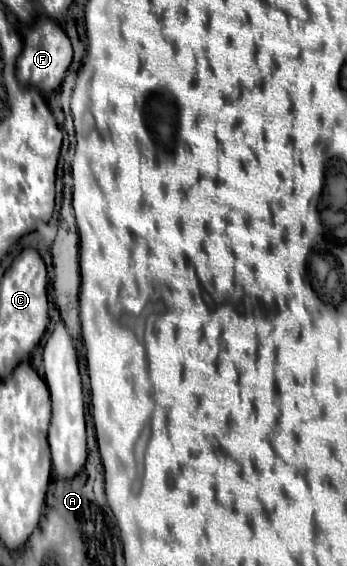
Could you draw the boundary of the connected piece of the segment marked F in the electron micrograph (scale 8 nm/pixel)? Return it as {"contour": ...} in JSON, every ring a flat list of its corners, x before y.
{"contour":[[36,20,36,24,32,24,32,28,24,36,22,54,16,60,16,78,26,86,38,88,42,94,50,94,62,84,70,60,72,46,60,24,56,24,54,20]]}

